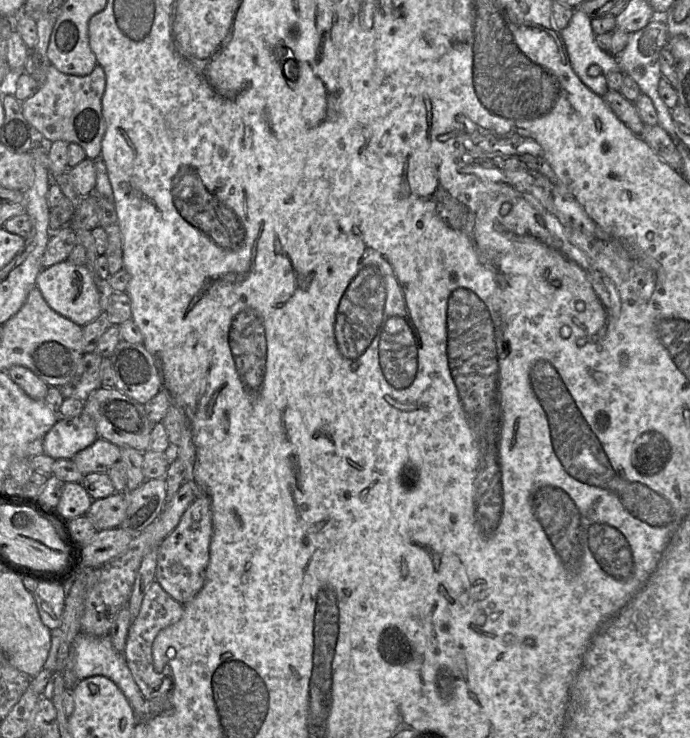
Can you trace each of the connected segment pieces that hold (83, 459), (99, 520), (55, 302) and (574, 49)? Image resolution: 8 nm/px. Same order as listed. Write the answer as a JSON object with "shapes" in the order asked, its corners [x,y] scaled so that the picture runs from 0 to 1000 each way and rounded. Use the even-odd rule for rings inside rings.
{"shapes":[[[[142,592],[133,603],[114,611],[104,625],[120,644],[155,641],[167,626],[174,625],[174,618],[170,603]]],[[[183,667],[165,668],[154,675],[135,678],[125,699],[141,720],[171,715],[183,699]]],[[[99,352],[62,363],[52,377],[52,388],[64,407],[83,424],[120,443],[136,435],[149,423],[148,397],[123,359],[113,360]]],[[[832,12],[825,33],[813,41],[813,50],[832,98],[855,122],[872,131],[883,122],[880,102],[897,95],[894,80],[864,58],[857,37],[858,24],[843,14]],[[857,88],[867,88],[871,93],[864,104],[852,102]]]]}

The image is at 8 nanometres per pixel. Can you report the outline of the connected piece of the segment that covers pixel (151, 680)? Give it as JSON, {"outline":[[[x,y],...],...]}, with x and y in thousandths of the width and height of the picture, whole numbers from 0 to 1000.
{"outline":[[[222,787],[209,810],[206,814],[203,829],[199,837],[190,844],[184,866],[183,874],[180,879],[180,892],[184,898],[186,905],[190,909],[190,913],[200,928],[204,940],[207,942],[209,947],[214,953],[214,973],[216,966],[229,966],[235,965],[236,962],[245,958],[245,949],[248,943],[248,938],[251,934],[251,921],[242,912],[230,912],[226,911],[223,907],[222,900],[222,888],[220,888],[220,874],[228,863],[228,860],[241,850],[255,844],[265,833],[267,829],[267,820],[251,812],[228,787]]]}

